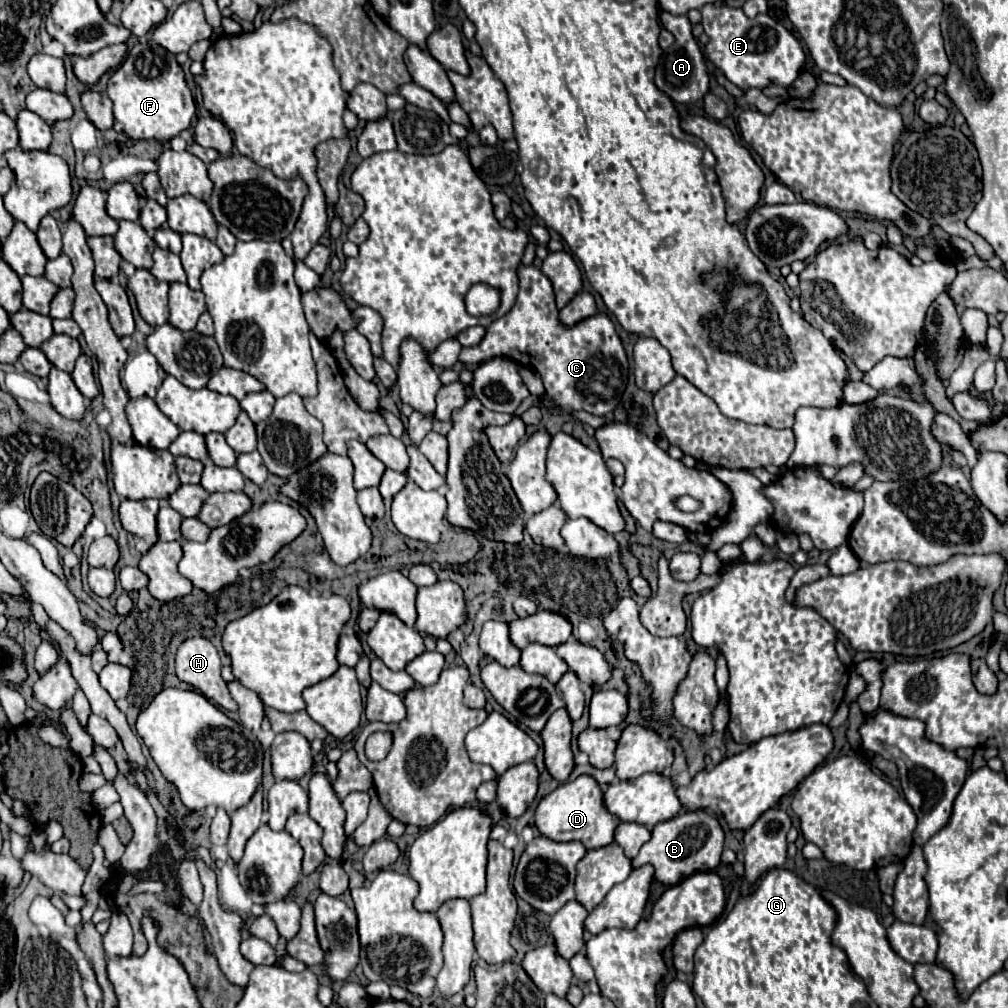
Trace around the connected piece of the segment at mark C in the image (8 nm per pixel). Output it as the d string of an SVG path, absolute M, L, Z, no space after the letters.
M519 266L519 294L509 314L487 326L487 334L479 346L463 348L459 362L479 364L495 356L505 356L521 366L539 372L545 392L569 410L585 410L605 416L617 408L627 388L627 354L615 332L613 322L605 314L595 314L573 328L559 322L559 310L549 278L535 266Z

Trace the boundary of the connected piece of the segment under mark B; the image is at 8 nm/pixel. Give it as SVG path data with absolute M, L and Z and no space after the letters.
M703 810L685 812L671 820L659 822L651 830L651 840L641 848L637 858L633 858L633 868L641 868L651 864L655 868L655 880L665 886L675 886L695 872L711 872L721 862L725 834L717 822L717 818L709 816Z

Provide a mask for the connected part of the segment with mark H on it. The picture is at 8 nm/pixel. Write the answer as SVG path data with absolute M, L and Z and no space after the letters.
M197 636L179 644L175 654L175 672L179 680L197 688L223 710L237 712L237 704L221 678L219 652L207 638Z

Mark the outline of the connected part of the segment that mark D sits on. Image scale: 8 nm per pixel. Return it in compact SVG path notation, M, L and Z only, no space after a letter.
M579 776L573 782L557 786L547 794L535 810L537 830L555 842L581 842L587 850L597 850L613 842L613 830L619 824L619 818L609 814L603 806L603 790L591 776Z

